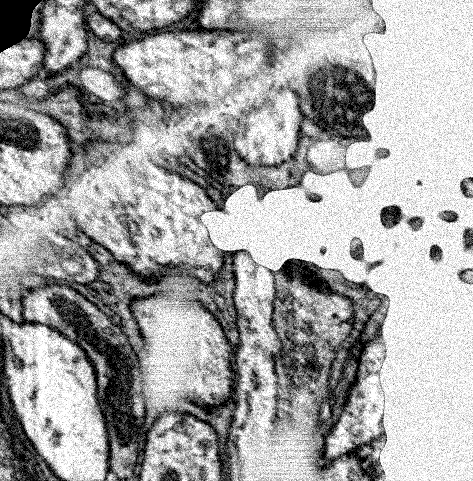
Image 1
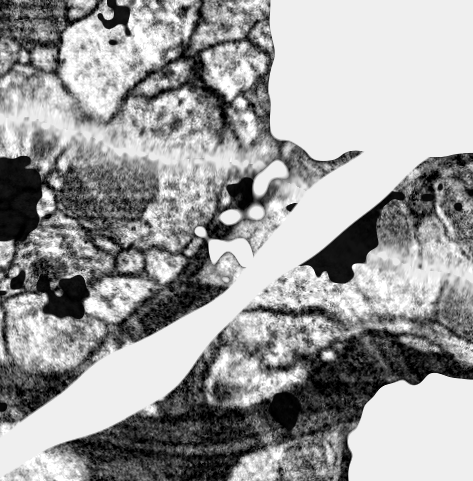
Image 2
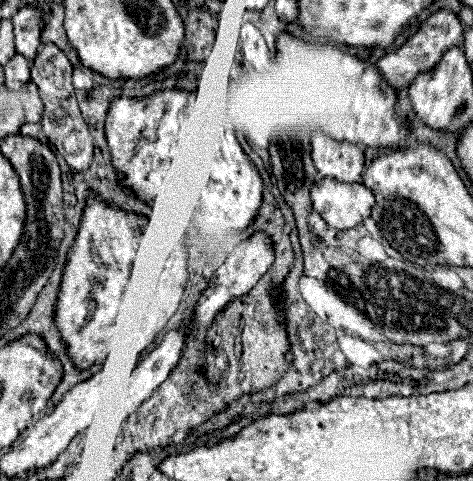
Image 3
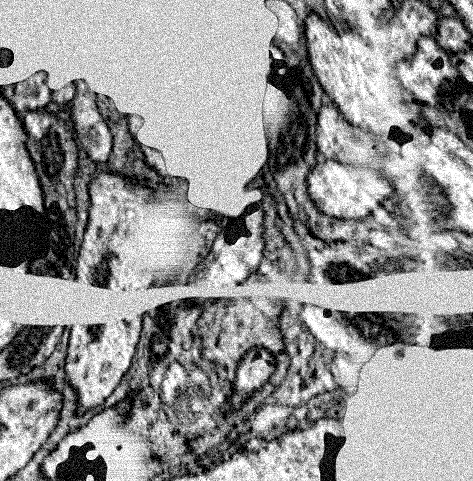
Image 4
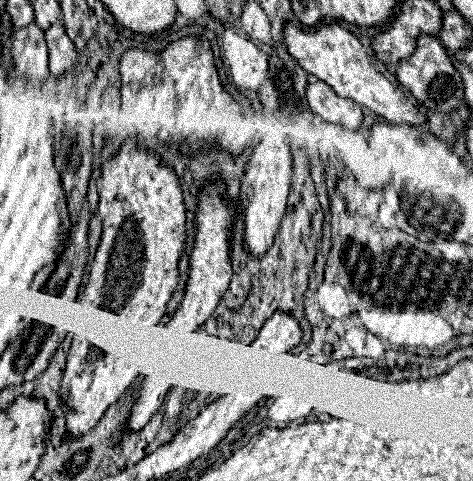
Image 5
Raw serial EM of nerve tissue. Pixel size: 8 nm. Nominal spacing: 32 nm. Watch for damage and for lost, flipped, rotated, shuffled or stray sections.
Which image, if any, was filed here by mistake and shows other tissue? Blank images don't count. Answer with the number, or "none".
2

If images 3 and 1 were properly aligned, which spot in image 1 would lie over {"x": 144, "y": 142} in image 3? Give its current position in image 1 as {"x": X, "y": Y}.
{"x": 128, "y": 219}

